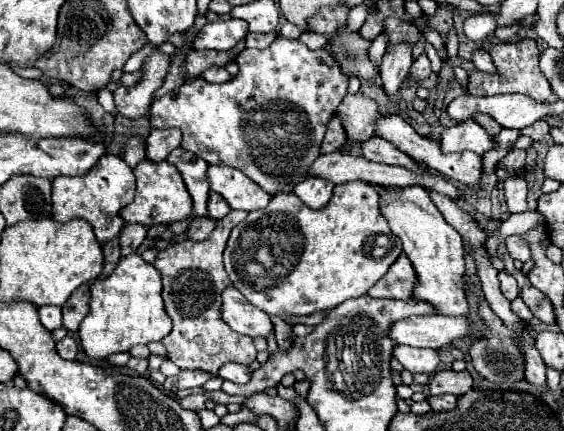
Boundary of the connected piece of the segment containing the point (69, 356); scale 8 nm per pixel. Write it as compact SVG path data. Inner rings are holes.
M66 336L64 340L60 340L60 342L56 344L56 350L58 350L58 354L60 354L64 360L74 360L74 358L76 358L76 352L78 352L78 346L76 346L76 342L74 342L70 336Z

